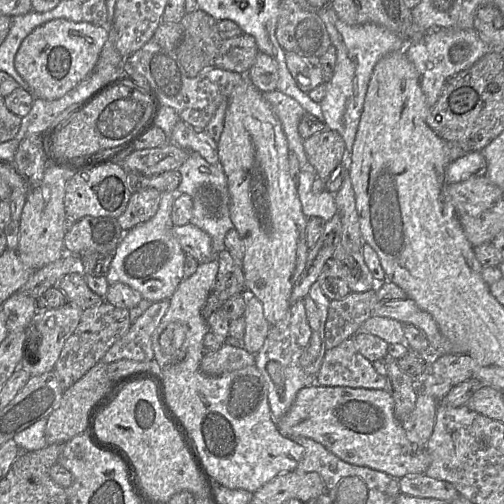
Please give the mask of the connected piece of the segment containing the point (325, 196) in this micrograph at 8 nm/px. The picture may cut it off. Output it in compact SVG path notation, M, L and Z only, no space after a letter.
M300 171L297 177L297 193L302 212L307 219L320 217L324 221L330 220L336 213L335 196L324 185L321 192L313 192L312 184L319 178L316 173Z

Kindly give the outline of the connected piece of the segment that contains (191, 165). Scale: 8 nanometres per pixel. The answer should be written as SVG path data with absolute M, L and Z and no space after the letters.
M190 152L187 160L177 170L181 176L177 192L188 194L193 202L190 223L210 236L216 257L220 251L225 249L224 238L226 233L233 229L229 213L230 197L227 178L223 168L219 163L210 164L200 154Z

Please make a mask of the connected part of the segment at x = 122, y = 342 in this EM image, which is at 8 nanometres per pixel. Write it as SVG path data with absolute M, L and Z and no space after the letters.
M169 299L152 302L143 314L131 323L127 332L108 349L101 362L110 364L121 359L137 362L153 360L152 334L168 307Z

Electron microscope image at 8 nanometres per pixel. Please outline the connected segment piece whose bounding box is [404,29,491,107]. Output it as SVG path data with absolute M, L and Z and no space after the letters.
M433 29L418 42L407 44L404 52L420 75L421 89L429 107L437 102L448 78L471 67L481 57L491 51L474 29L453 30Z

